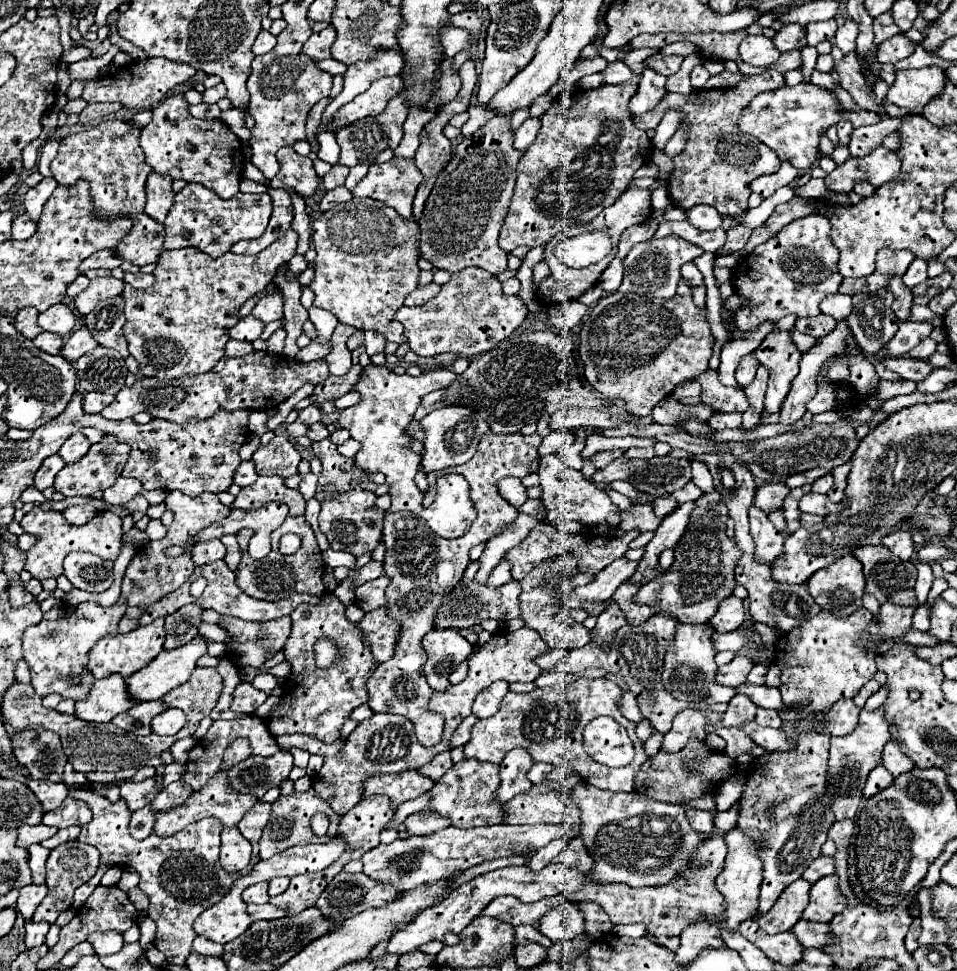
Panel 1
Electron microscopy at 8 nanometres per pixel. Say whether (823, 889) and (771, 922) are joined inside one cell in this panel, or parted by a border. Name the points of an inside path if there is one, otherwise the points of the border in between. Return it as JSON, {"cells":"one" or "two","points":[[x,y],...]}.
{"cells":"two","points":[[802,918],[803,911],[805,910],[805,907],[807,907],[810,901],[810,890],[812,884]]}

